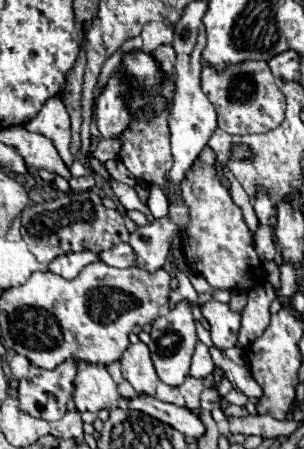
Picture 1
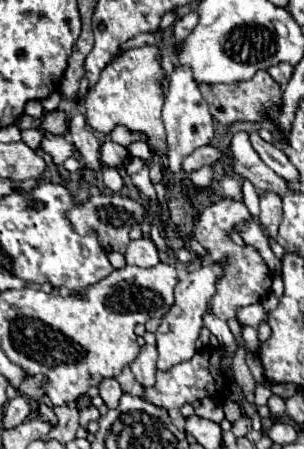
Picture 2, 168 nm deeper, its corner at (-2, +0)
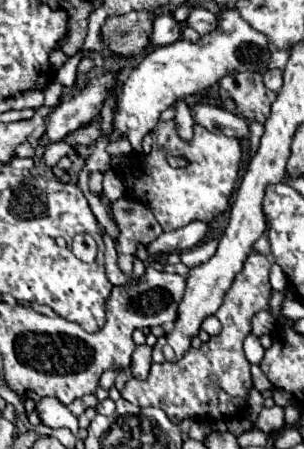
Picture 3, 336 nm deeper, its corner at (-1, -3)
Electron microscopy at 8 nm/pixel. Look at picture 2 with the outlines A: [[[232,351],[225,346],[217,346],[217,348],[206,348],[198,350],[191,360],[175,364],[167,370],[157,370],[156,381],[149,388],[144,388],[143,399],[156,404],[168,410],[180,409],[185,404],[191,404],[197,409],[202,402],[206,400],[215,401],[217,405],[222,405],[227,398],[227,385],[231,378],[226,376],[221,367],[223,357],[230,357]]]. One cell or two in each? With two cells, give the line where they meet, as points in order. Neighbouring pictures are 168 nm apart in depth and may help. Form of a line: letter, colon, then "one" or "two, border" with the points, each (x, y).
A: one

